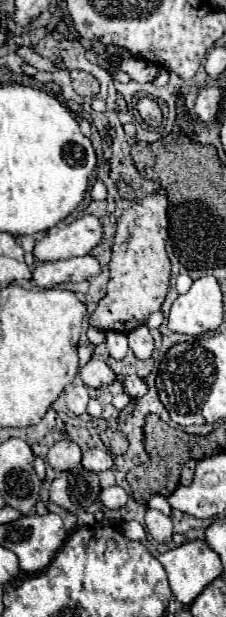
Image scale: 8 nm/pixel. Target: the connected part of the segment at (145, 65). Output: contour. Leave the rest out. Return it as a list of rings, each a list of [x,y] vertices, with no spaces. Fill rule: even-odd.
[[[114,57],[114,59],[118,61],[120,69],[126,71],[136,83],[150,83],[158,75],[158,67],[154,63],[150,63],[150,61],[142,61],[142,59],[134,59],[134,57],[132,59]]]

